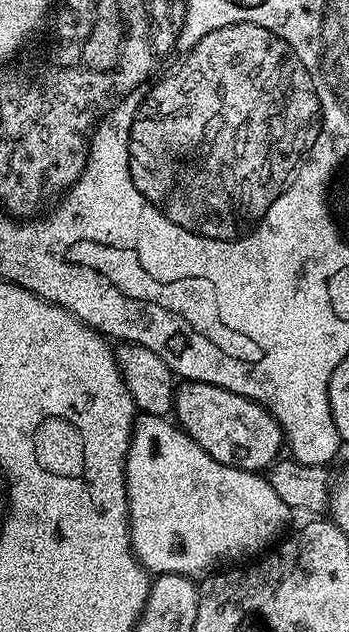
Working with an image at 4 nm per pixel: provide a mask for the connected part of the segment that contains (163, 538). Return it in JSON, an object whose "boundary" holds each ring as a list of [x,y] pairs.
{"boundary":[[[141,414],[136,417],[133,437],[125,459],[125,497],[129,503],[129,540],[133,543],[133,552],[137,556],[137,560],[150,574],[179,574],[190,578],[204,578],[222,566],[237,566],[242,562],[252,561],[254,558],[260,557],[286,531],[286,529],[284,530],[285,523],[291,516],[291,510],[285,505],[283,498],[279,498],[279,494],[275,494],[275,490],[264,475],[232,468],[223,462],[215,462],[215,458],[211,458],[211,454],[207,454],[207,450],[203,450],[203,446],[199,446],[199,442],[195,442],[172,419],[164,416]]]}

